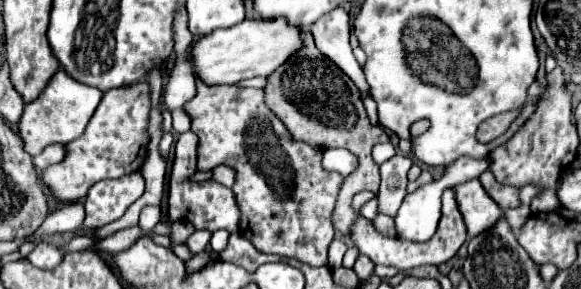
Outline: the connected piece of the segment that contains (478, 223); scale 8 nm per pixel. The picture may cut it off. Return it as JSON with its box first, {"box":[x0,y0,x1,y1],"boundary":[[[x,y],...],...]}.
{"box":[454,178,502,238],"boundary":[[[478,178],[454,186],[454,192],[470,238],[494,226],[496,220],[502,216],[500,206],[486,194]]]}

